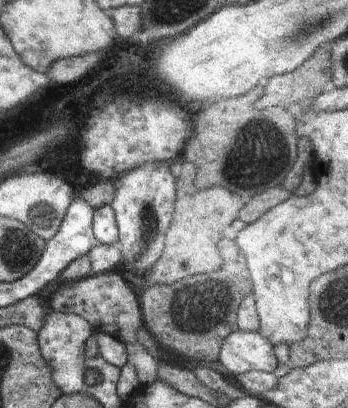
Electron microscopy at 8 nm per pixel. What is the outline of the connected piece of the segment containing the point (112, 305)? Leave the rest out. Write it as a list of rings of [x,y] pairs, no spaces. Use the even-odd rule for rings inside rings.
[[[110,271],[94,273],[67,283],[62,282],[50,297],[47,306],[54,311],[81,316],[94,330],[118,337],[127,348],[127,362],[131,362],[137,370],[141,388],[157,380],[160,361],[144,350],[137,338],[137,330],[143,326],[141,304],[136,299],[133,286],[120,275]]]

